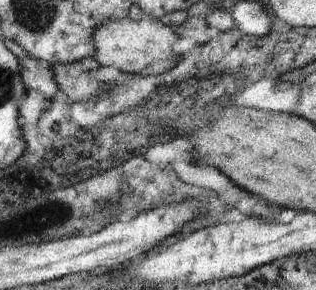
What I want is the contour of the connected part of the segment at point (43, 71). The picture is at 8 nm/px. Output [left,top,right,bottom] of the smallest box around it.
[17,56,59,100]

